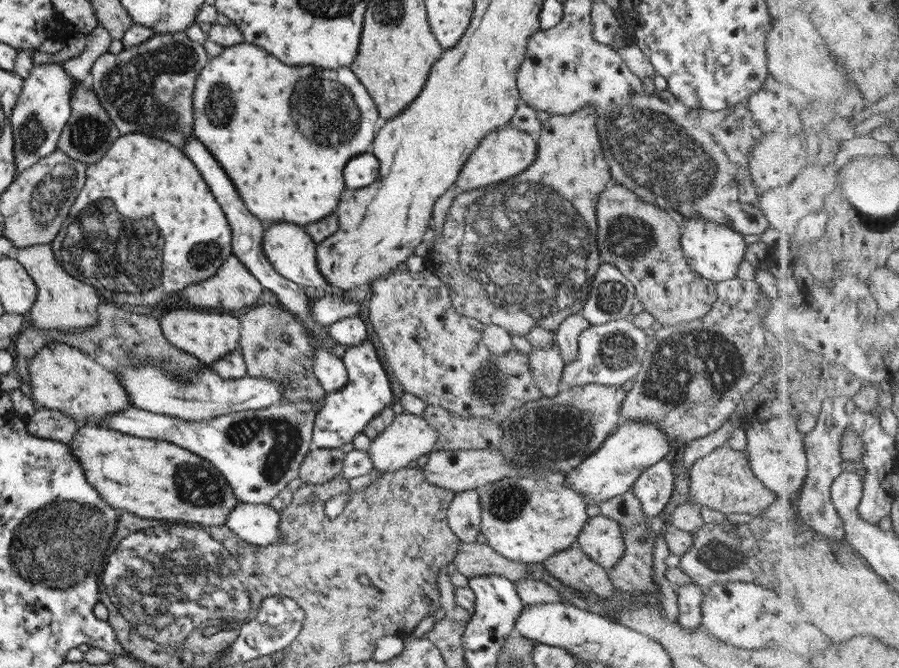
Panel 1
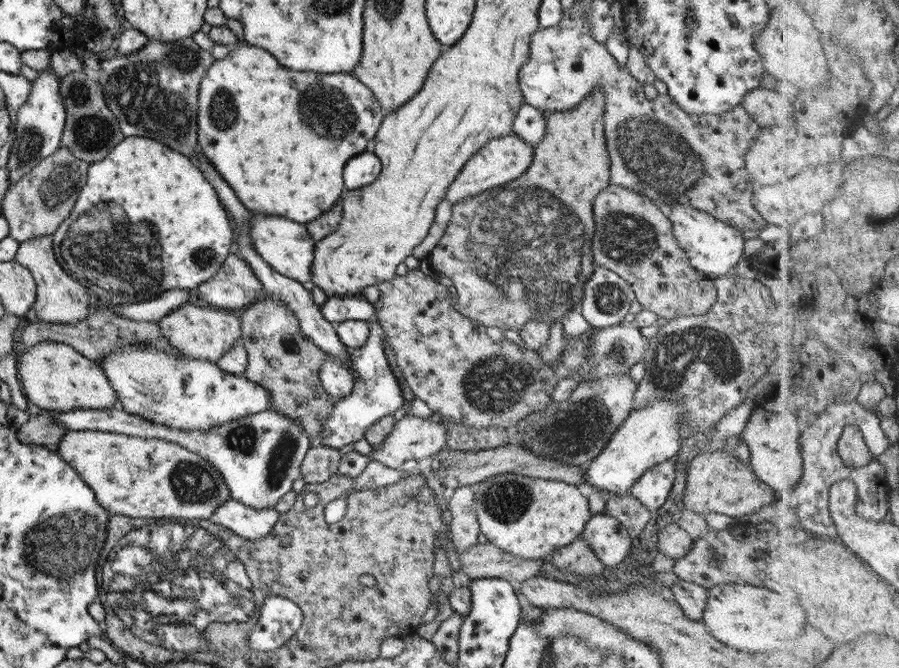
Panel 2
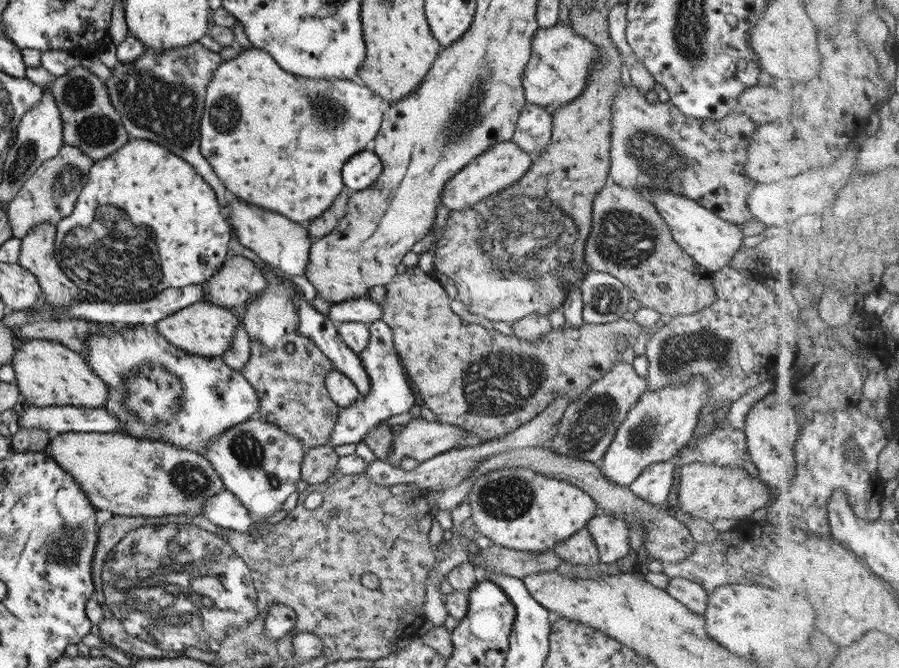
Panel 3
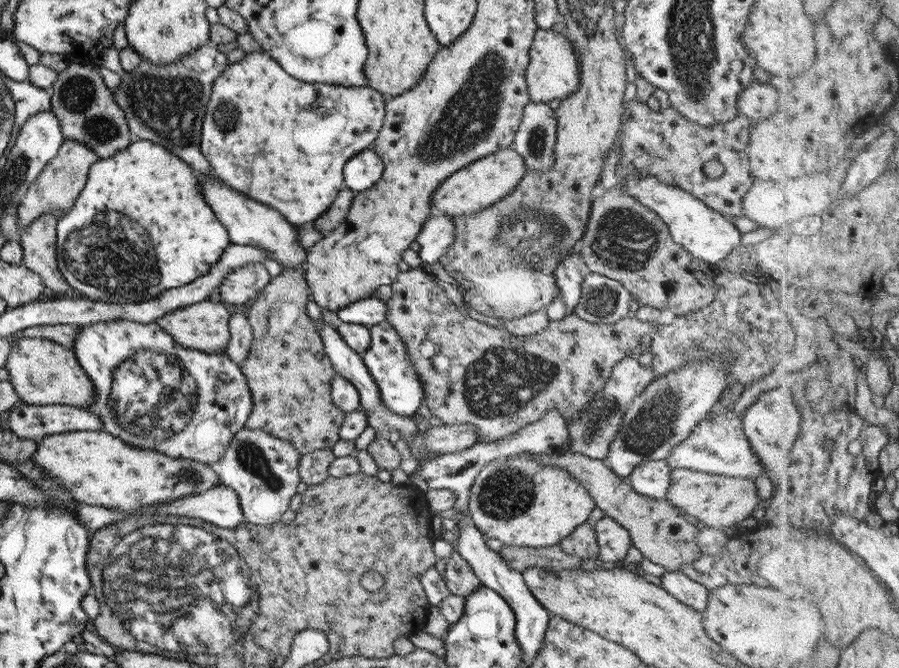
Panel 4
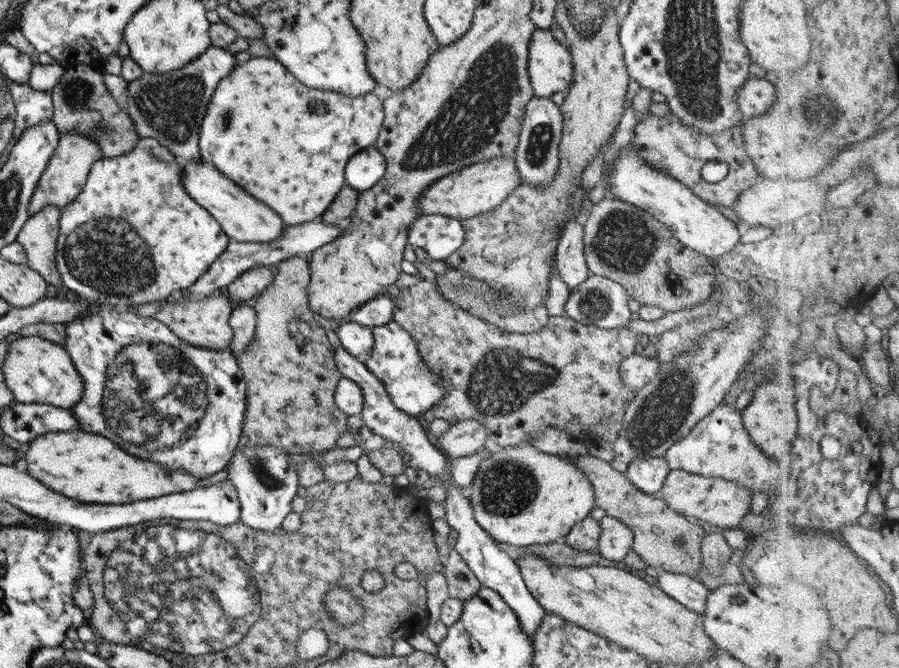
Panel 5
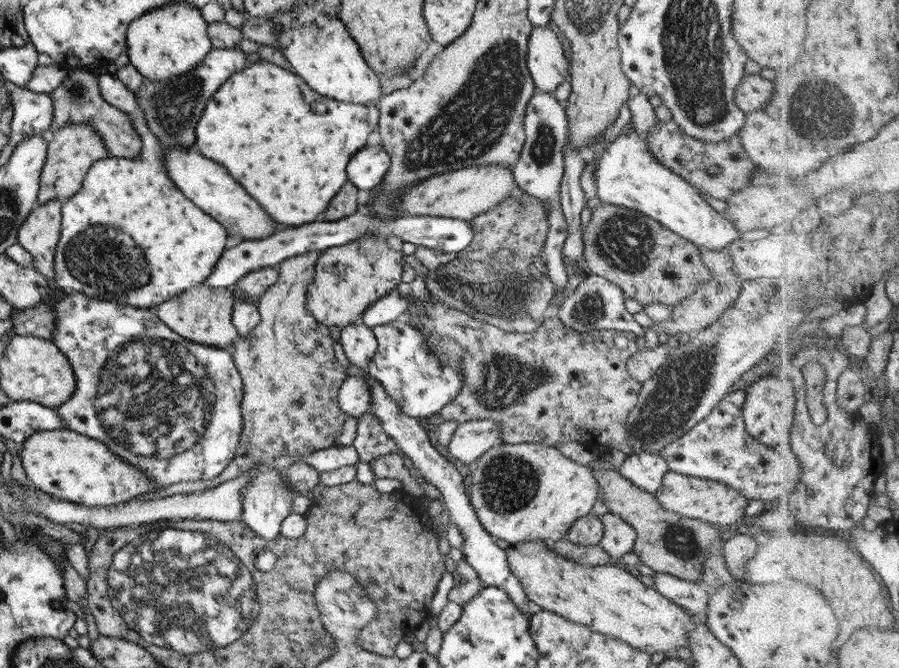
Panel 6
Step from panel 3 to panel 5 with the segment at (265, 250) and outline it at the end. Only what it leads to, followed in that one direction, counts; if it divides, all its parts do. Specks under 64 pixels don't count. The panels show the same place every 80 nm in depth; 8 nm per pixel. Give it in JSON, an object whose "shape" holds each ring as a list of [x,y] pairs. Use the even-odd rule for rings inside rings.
{"shape":[[[180,161],[180,180],[184,191],[219,224],[232,241],[266,243],[280,237],[285,228],[282,220],[271,208],[259,204],[259,200],[247,196],[237,184],[221,176],[211,164],[199,161]]]}

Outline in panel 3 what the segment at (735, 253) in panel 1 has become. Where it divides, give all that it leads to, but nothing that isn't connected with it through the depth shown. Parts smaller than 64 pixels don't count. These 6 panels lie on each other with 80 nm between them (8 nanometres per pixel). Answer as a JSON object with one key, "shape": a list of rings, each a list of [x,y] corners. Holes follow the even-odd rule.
{"shape":[[[653,191],[652,200],[652,205],[670,230],[672,239],[682,248],[683,252],[686,252],[710,275],[727,266],[742,241],[739,226],[721,220],[713,212],[699,206],[694,200],[685,198],[682,194],[676,195],[669,191]]]}

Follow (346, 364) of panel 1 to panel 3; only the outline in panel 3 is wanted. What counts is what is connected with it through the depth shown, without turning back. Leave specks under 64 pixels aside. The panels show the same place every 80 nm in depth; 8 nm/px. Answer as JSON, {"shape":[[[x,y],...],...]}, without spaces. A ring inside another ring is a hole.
{"shape":[[[379,319],[368,324],[368,332],[367,345],[356,355],[357,360],[361,362],[361,368],[365,371],[367,380],[369,380],[369,393],[363,397],[357,396],[353,405],[345,407],[345,409],[339,408],[330,434],[330,442],[327,444],[332,448],[341,446],[341,444],[357,444],[363,440],[369,429],[391,416],[407,413],[415,404],[409,381],[405,378],[405,372],[403,372],[397,352],[393,348],[390,329]]]}

